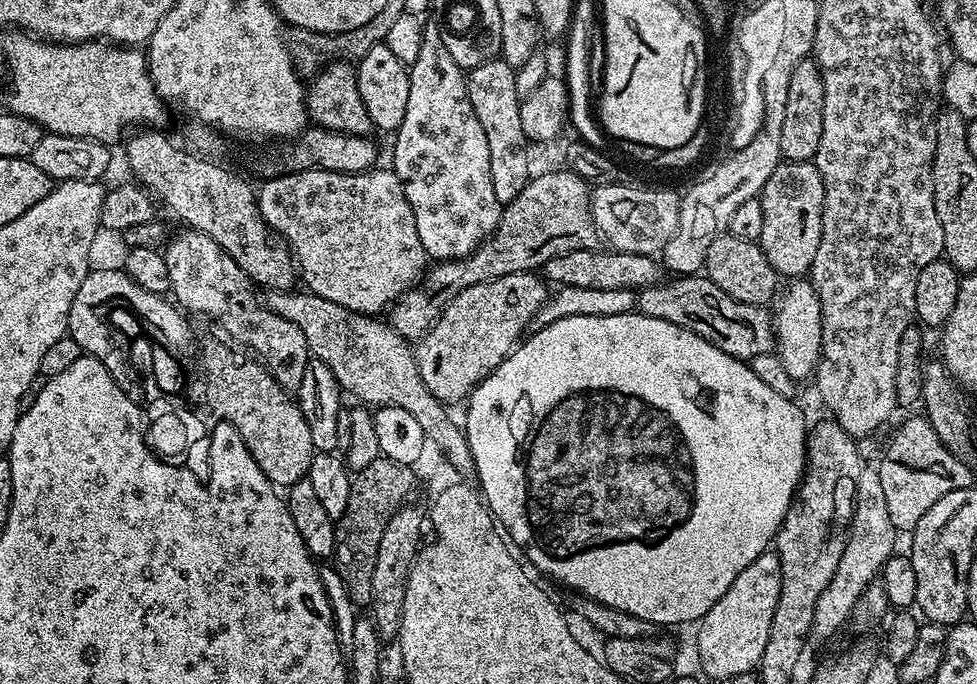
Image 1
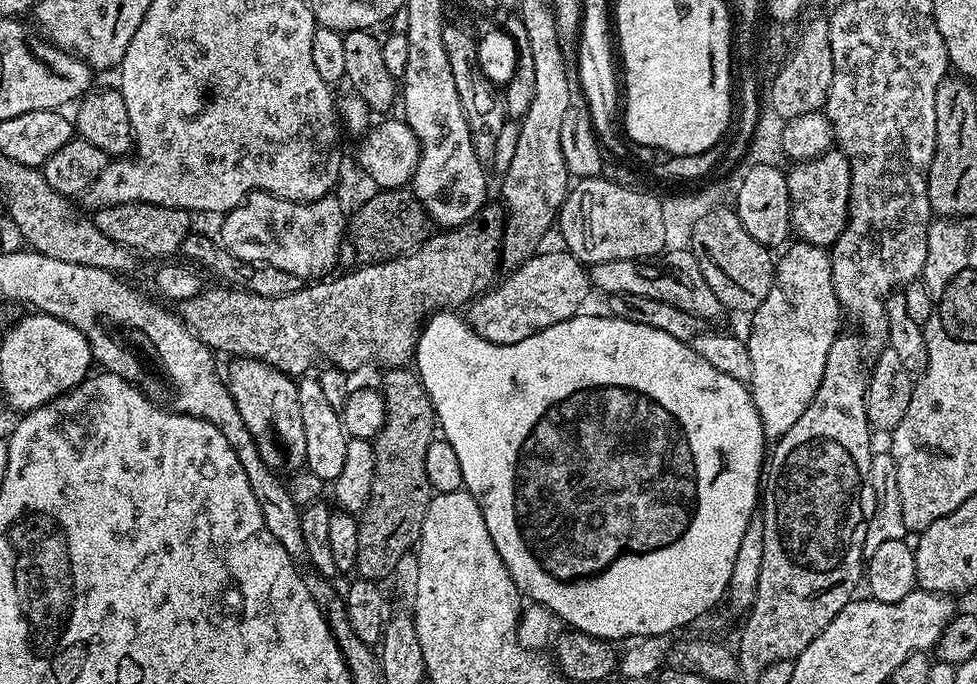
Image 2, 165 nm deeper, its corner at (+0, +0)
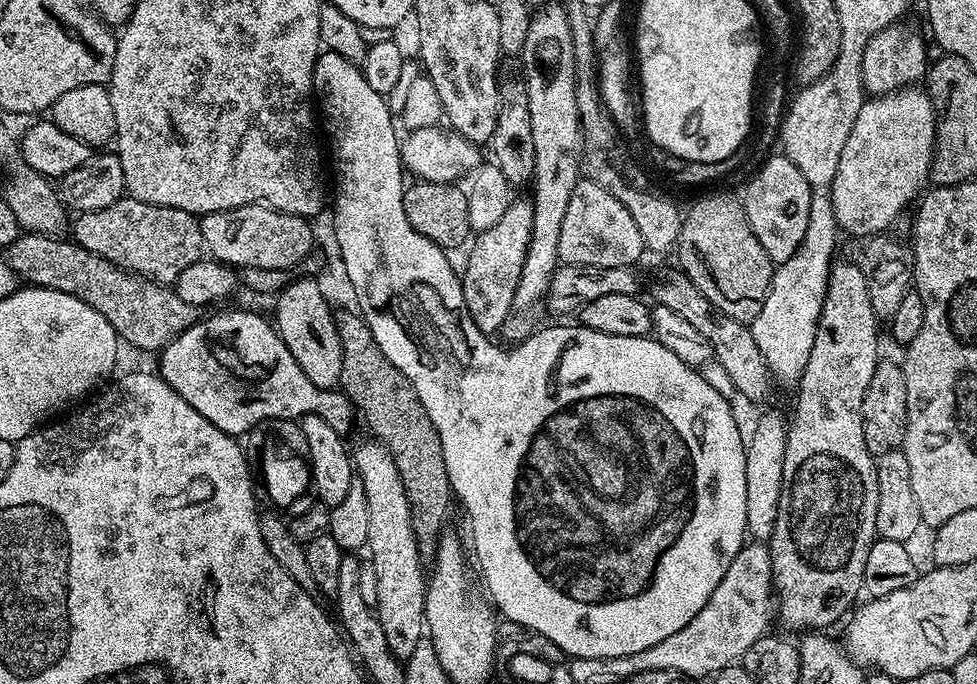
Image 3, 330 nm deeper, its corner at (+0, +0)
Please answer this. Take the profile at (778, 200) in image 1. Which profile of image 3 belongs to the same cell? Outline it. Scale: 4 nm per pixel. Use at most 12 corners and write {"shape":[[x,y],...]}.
{"shape":[[913,86],[865,99],[830,207],[859,238],[930,180],[936,115]]}

